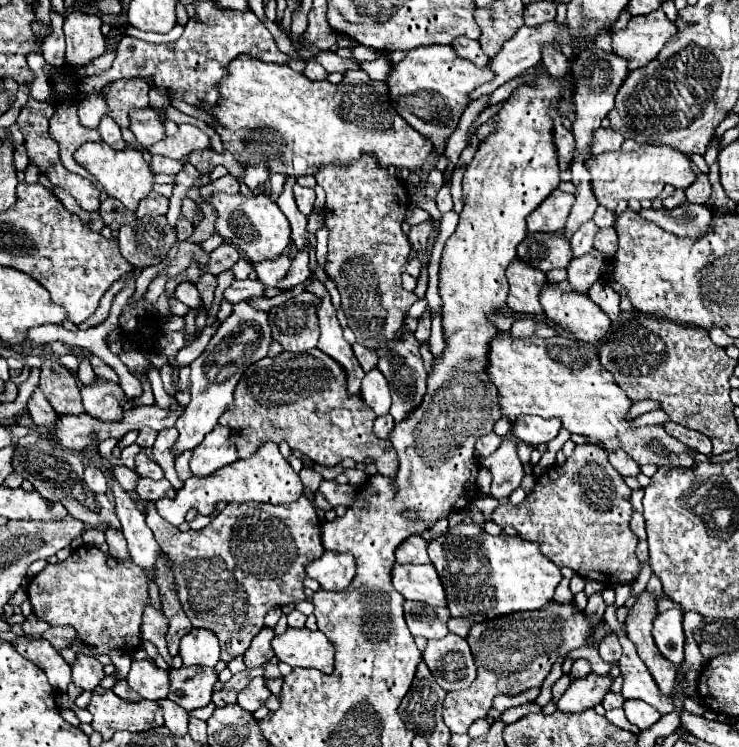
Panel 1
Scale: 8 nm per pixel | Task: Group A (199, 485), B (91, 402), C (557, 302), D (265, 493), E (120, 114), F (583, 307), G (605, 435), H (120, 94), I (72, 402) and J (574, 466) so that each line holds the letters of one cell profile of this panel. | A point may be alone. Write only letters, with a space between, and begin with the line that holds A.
A D
B
C F
E H
G
I
J

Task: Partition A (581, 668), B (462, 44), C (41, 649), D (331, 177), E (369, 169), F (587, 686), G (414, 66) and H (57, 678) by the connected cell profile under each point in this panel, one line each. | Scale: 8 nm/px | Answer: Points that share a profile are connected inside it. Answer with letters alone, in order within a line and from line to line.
A
B
C H
D E
F
G

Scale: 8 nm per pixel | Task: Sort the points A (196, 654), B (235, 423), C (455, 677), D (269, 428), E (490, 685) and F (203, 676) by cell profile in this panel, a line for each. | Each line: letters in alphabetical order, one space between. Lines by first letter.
A
B D
C
E
F

